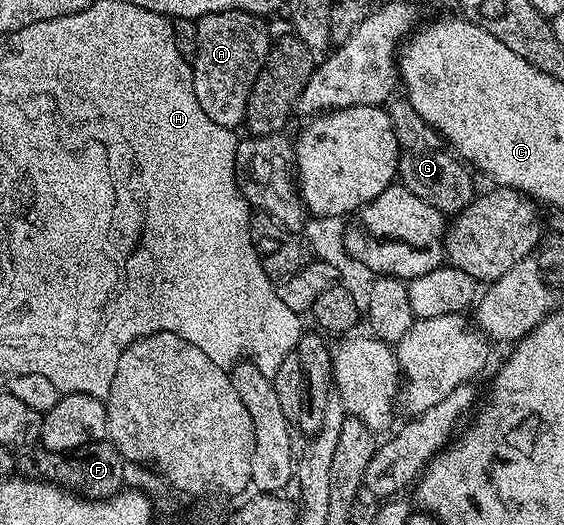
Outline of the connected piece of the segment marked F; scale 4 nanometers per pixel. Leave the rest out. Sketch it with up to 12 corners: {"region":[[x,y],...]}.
{"region":[[110,440],[74,453],[27,447],[24,477],[88,499],[124,488],[125,462]]}

